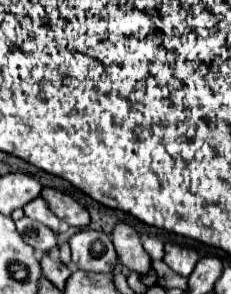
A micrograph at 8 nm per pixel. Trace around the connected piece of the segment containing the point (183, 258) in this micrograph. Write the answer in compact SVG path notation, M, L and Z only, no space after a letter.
M166 244L166 254L164 254L164 262L180 276L190 276L190 272L194 270L196 262L198 262L198 254L190 248L184 246L176 246L176 244Z

